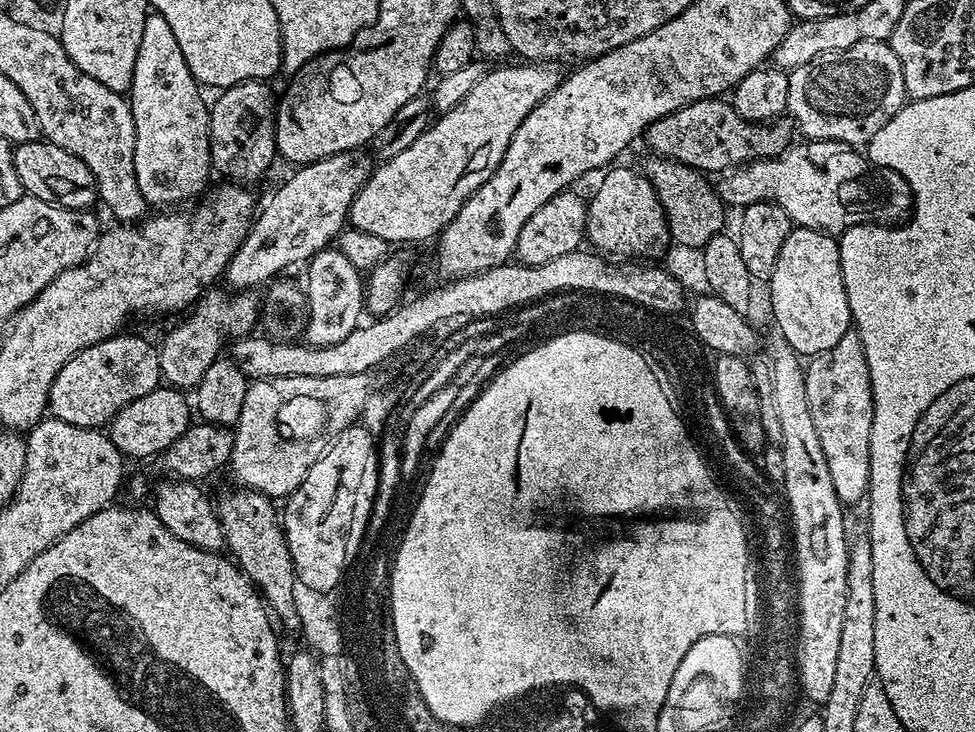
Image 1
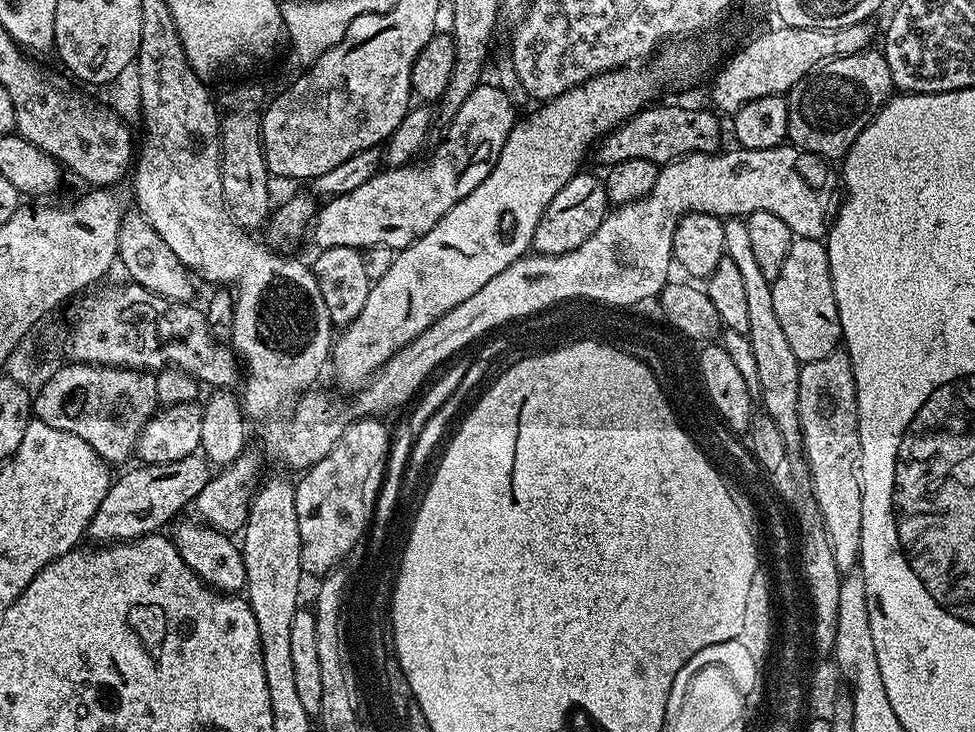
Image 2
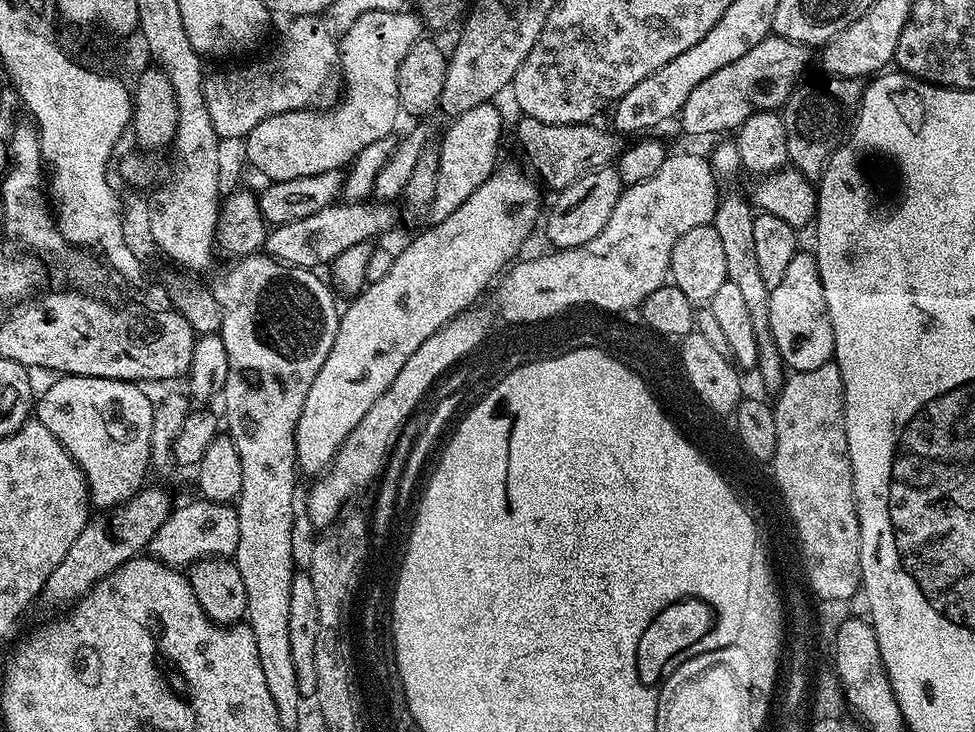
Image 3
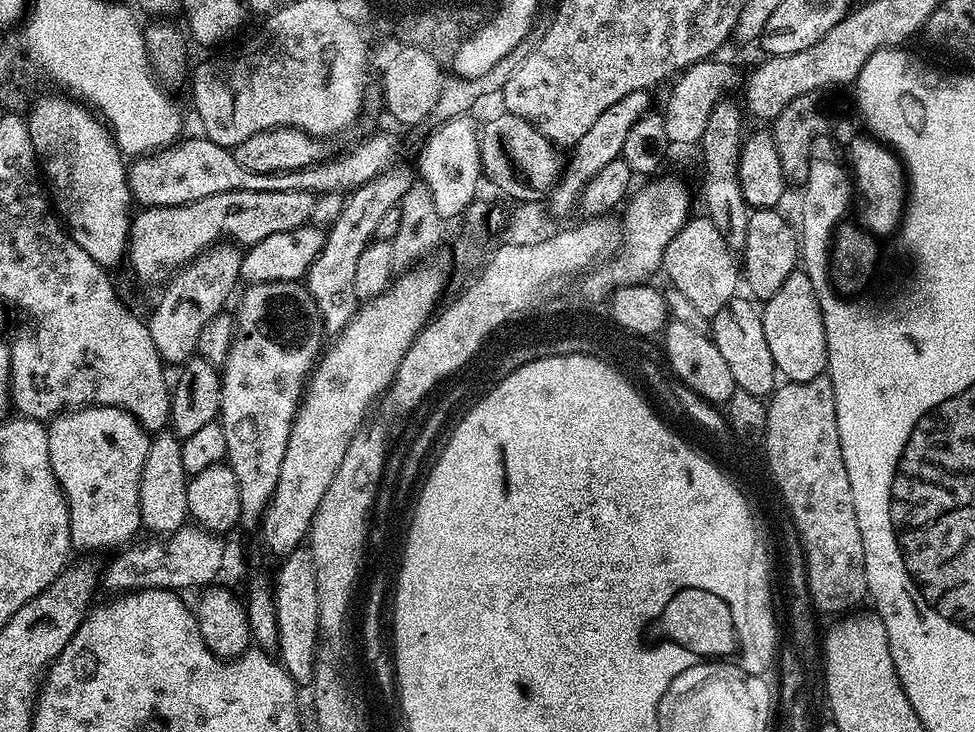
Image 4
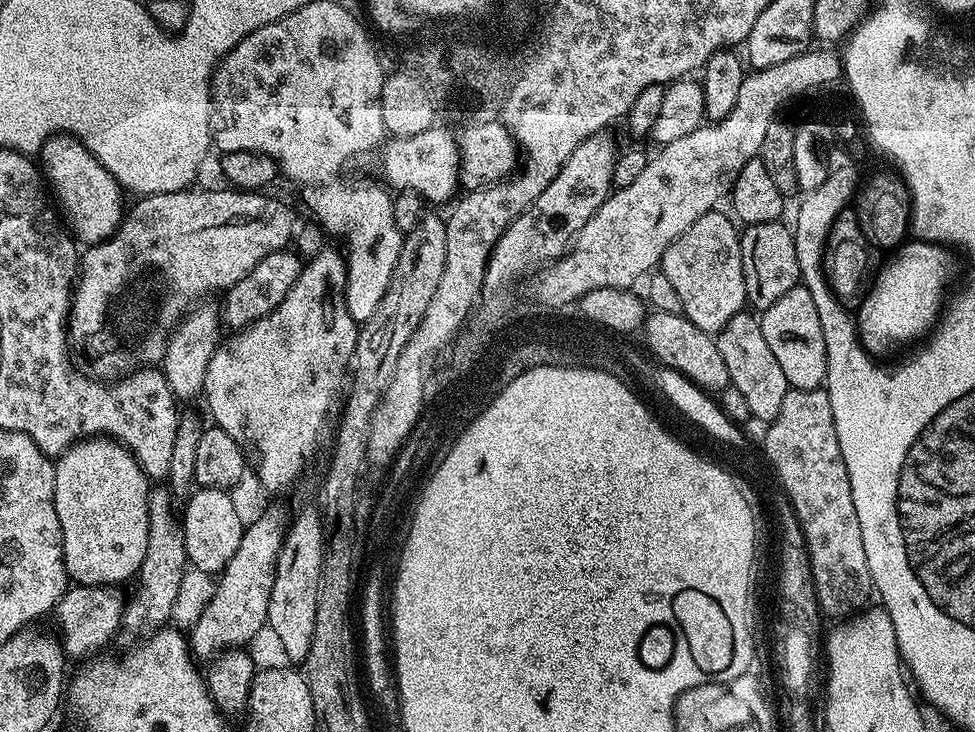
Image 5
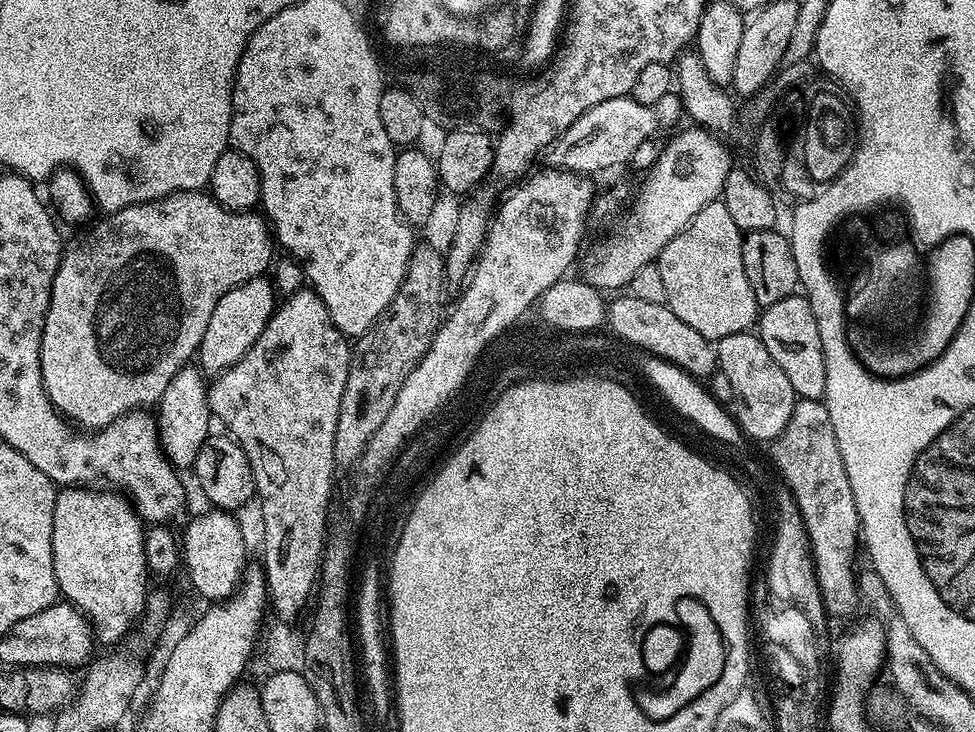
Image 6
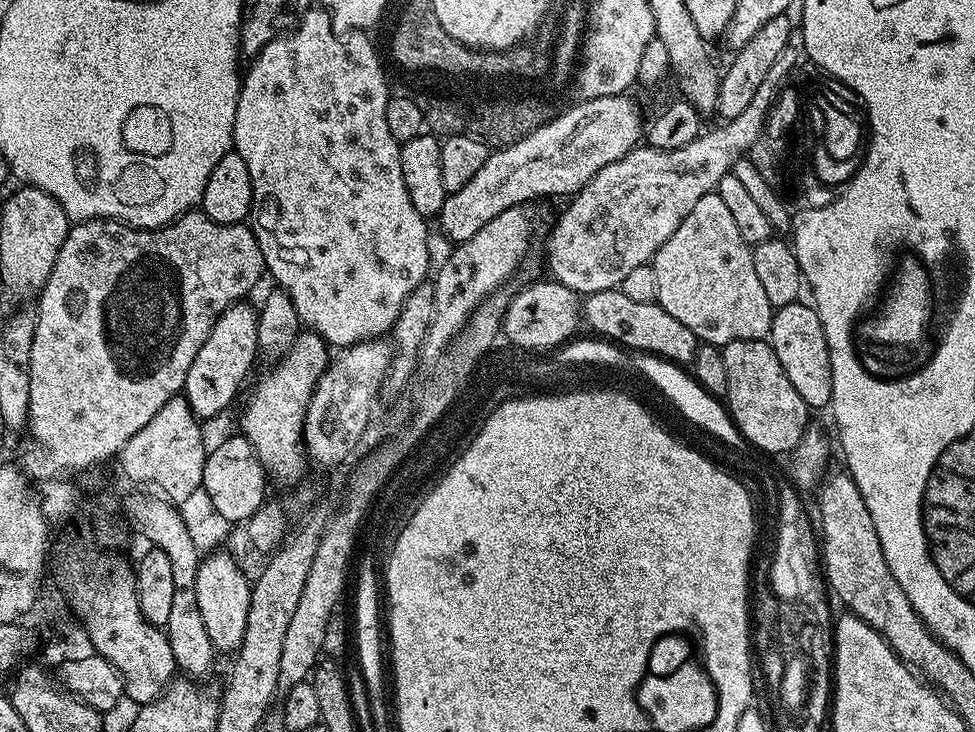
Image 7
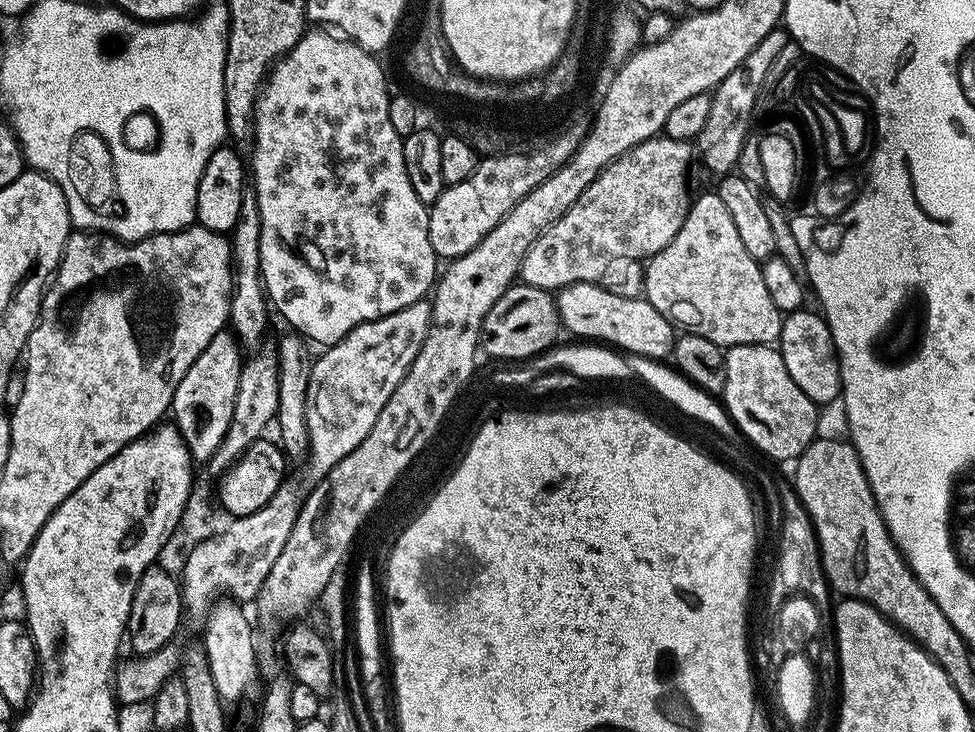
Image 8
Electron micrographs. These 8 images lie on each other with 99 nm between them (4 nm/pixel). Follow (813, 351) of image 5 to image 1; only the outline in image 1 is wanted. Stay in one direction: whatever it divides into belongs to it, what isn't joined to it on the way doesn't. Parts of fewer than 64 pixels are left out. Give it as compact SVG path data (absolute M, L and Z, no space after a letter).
M793 227L786 242L782 242L782 251L778 254L778 262L774 262L774 274L767 288L772 295L775 327L802 358L830 350L830 346L835 346L838 338L853 327L842 278L840 241L835 235Z

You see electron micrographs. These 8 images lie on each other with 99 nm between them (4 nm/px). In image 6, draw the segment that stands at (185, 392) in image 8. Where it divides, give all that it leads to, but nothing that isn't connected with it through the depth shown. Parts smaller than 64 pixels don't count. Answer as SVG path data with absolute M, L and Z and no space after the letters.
M256 276L252 280L234 286L214 306L214 314L210 314L210 326L206 326L206 334L202 334L202 342L198 353L198 367L201 372L215 378L230 366L241 360L258 342L262 330L270 322L273 312L278 307L278 293L271 279Z

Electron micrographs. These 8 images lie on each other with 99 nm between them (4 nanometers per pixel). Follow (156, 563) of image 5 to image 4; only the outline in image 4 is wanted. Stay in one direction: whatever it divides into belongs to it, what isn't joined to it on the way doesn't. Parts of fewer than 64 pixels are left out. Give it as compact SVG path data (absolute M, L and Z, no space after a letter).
M165 430L162 432L157 432L151 437L150 443L148 445L148 453L146 454L146 462L142 466L142 482L140 483L140 523L145 529L149 528L149 533L155 534L160 538L167 538L172 535L172 533L178 531L179 528L185 527L186 521L189 519L188 515L188 481L190 477L188 472L184 468L184 459L182 458L182 444L179 439L171 431Z

